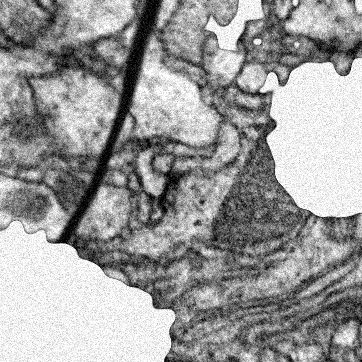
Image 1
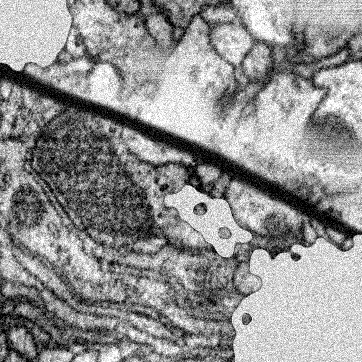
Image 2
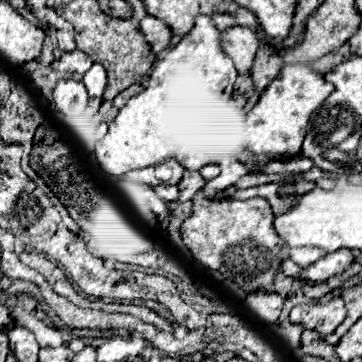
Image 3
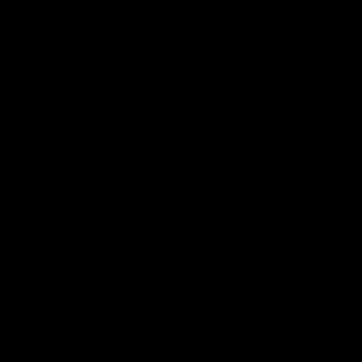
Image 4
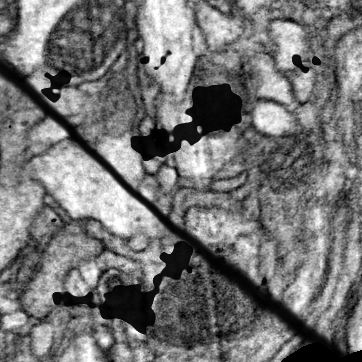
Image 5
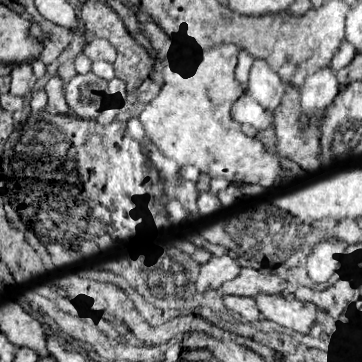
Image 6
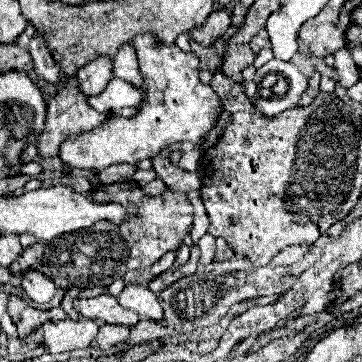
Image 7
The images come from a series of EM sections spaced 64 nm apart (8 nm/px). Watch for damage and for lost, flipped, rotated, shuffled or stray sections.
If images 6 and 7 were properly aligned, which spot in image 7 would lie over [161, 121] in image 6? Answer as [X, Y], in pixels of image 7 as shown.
[204, 109]

